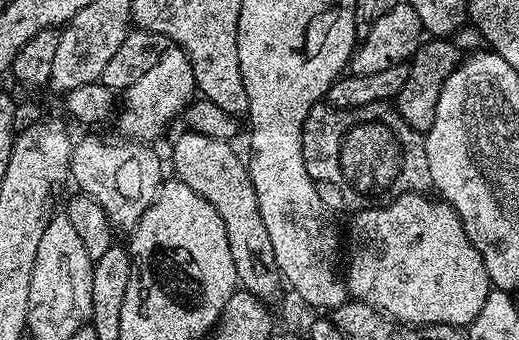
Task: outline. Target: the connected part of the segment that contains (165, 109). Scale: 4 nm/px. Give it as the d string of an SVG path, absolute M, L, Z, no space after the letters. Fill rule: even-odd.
M168 46L157 58L157 66L145 73L138 82L133 82L121 96L121 111L118 113L119 128L124 137L140 142L155 142L155 139L167 128L171 119L176 119L183 109L196 99L197 74L191 60L178 46ZM123 112L123 113L122 113Z

